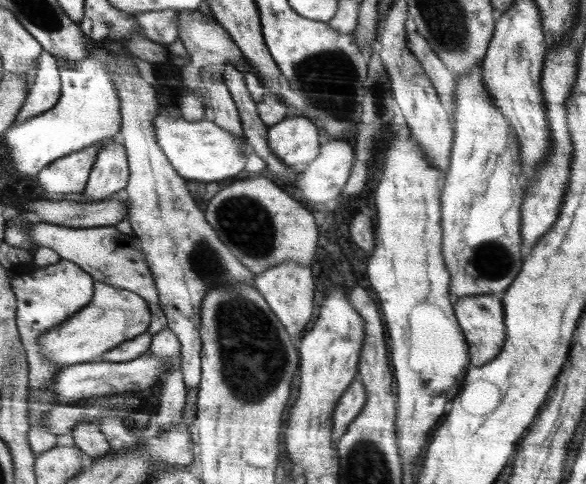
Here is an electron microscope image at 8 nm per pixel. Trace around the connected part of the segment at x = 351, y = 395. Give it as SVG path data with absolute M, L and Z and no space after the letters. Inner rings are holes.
M357 378L345 389L333 412L331 418L333 420L333 429L331 430L333 448L337 448L337 442L346 433L356 416L359 416L365 403L365 387Z

